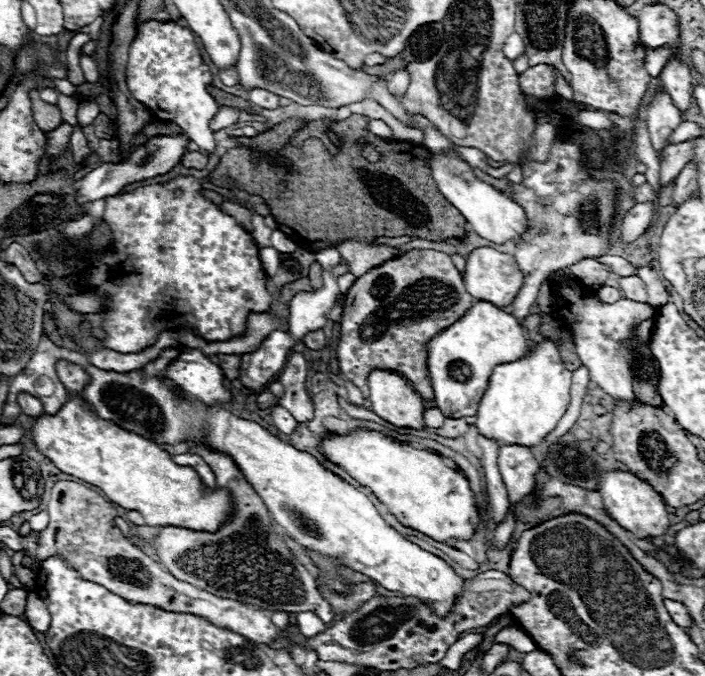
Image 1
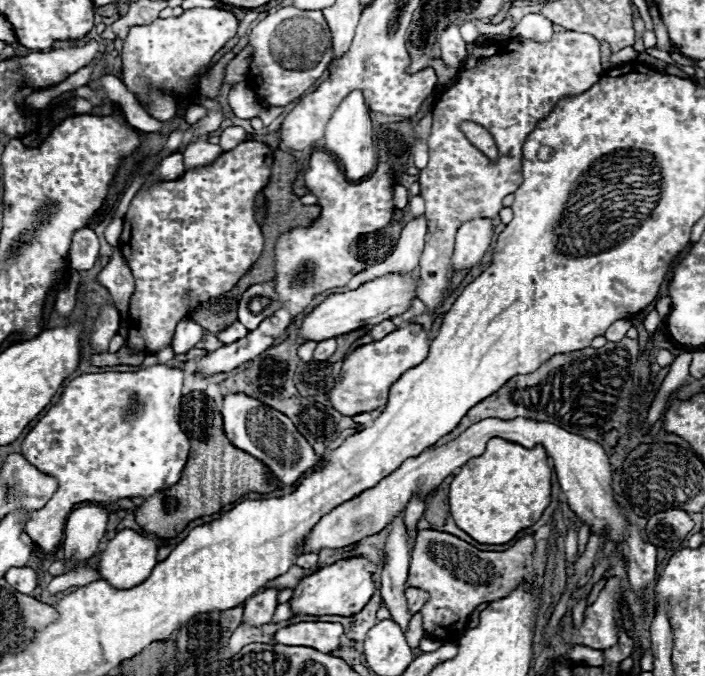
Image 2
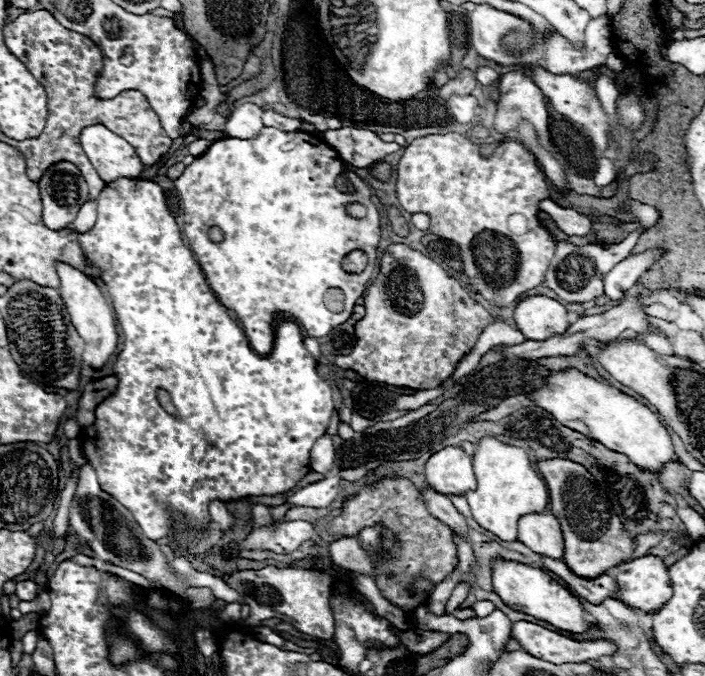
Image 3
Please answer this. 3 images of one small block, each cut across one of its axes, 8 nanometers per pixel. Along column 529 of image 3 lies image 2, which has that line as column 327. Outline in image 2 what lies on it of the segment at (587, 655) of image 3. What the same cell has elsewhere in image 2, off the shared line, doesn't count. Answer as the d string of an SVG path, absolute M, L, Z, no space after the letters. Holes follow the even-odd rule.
M298 622L274 634L276 644L284 646L310 646L330 654L340 646L344 628L334 622Z

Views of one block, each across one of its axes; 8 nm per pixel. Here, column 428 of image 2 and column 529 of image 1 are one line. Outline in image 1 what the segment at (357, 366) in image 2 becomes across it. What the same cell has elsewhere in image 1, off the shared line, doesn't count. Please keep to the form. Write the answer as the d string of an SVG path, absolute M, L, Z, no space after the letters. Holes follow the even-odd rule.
M480 300L480 302L472 304L466 310L466 314L462 318L458 318L452 326L448 326L440 334L436 334L428 342L428 358L426 358L428 374L430 374L432 390L434 390L434 406L438 406L446 418L474 416L478 412L478 404L488 388L488 378L490 378L494 366L498 366L500 362L514 362L516 358L522 358L528 352L530 340L524 338L522 330L524 328L516 322L516 318L512 314L506 314L498 306Z

